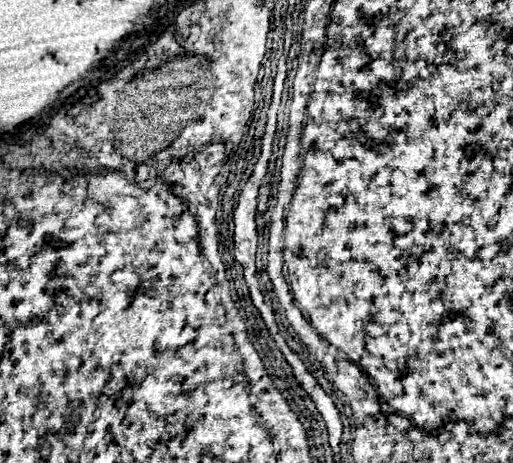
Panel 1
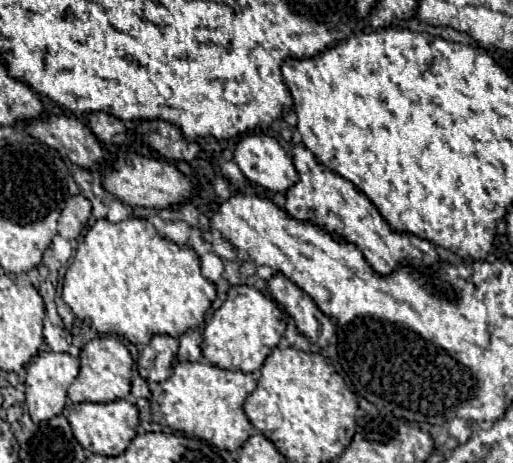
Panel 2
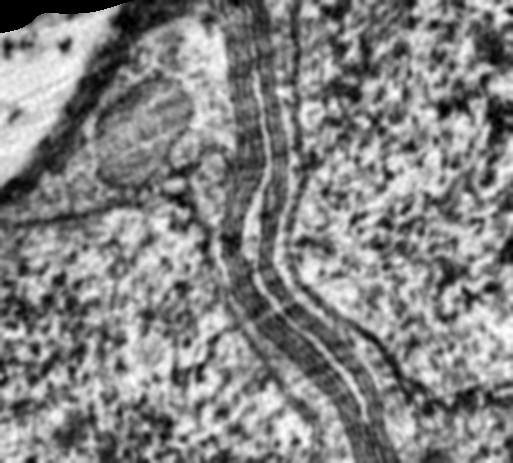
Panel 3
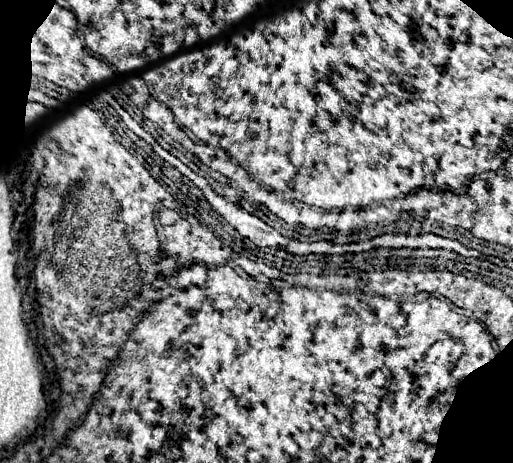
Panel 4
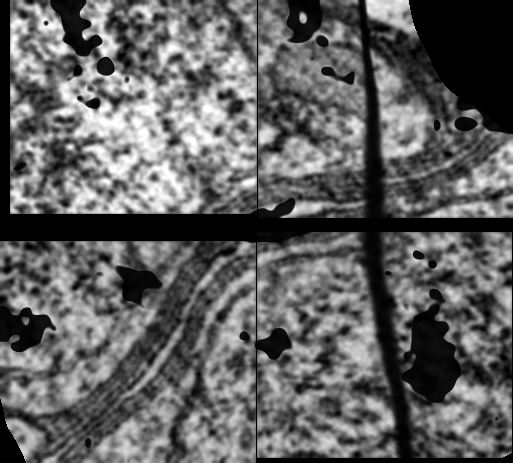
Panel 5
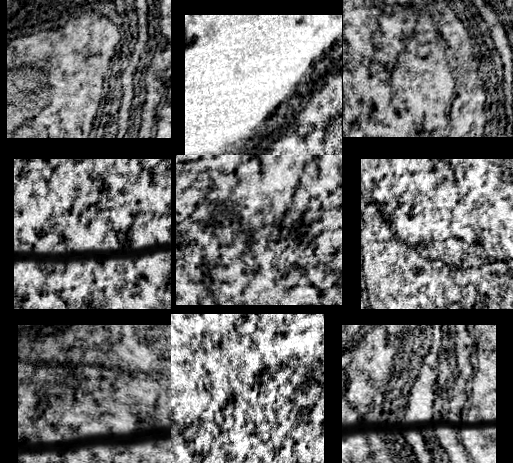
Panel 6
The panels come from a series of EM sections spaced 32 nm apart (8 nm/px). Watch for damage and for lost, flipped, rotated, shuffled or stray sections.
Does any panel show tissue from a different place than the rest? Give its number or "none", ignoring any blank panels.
2

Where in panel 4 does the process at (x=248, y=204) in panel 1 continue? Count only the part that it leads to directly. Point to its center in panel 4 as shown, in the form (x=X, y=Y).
(x=249, y=225)

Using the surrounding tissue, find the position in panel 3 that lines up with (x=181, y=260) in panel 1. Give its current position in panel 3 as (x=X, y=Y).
(x=187, y=271)

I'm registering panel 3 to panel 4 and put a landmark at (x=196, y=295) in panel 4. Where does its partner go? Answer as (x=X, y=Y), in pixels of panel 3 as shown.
(x=165, y=228)

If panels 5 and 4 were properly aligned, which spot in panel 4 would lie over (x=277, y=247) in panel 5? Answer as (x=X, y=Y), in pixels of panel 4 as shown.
(x=263, y=203)

